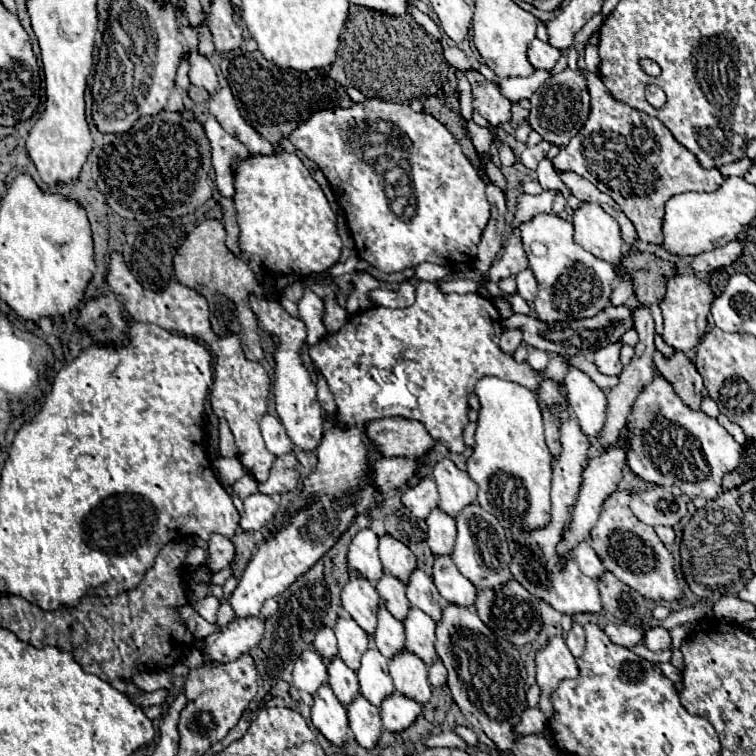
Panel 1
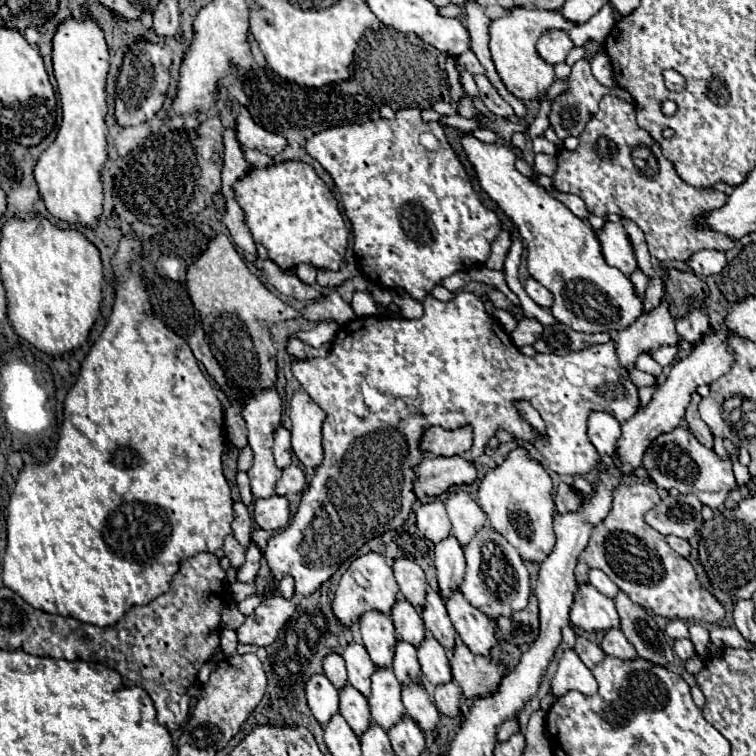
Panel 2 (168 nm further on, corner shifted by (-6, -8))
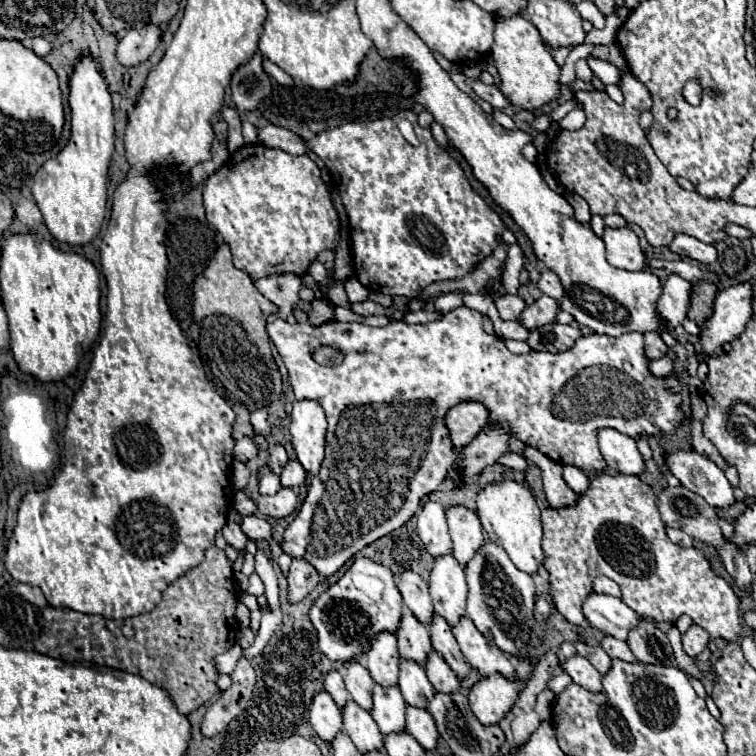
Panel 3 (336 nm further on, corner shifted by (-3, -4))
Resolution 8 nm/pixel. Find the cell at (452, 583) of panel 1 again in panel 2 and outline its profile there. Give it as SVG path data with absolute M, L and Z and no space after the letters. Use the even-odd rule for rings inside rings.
M461 590L451 592L451 596L445 600L445 606L455 630L469 650L475 654L489 654L497 644L493 634L495 622L489 616L483 616L483 612L479 612L479 608L475 608Z

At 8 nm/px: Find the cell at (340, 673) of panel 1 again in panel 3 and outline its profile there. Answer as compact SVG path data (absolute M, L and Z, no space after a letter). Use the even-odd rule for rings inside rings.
M348 700L346 708L342 710L342 716L344 716L344 732L350 736L358 752L366 754L384 748L382 734L370 712L360 708L354 700Z

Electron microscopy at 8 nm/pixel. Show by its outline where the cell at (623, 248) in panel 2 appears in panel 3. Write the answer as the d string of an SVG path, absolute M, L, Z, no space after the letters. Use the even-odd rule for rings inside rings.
M606 228L604 232L606 258L612 266L622 270L644 270L646 256L638 244L638 236L630 228Z

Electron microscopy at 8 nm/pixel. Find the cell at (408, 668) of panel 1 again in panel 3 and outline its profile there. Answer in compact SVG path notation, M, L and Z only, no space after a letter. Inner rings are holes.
M408 706L408 710L406 710L406 732L412 734L424 750L436 748L438 730L436 730L436 724L434 724L432 716L428 714L428 710Z

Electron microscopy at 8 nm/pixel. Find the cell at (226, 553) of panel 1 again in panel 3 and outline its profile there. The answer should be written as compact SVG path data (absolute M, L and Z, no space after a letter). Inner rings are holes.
M228 522L228 524L222 528L222 532L224 532L224 538L226 538L226 542L228 542L230 546L238 548L238 550L242 550L242 548L244 548L244 544L248 542L246 534L242 532L240 524L236 524L236 522Z

